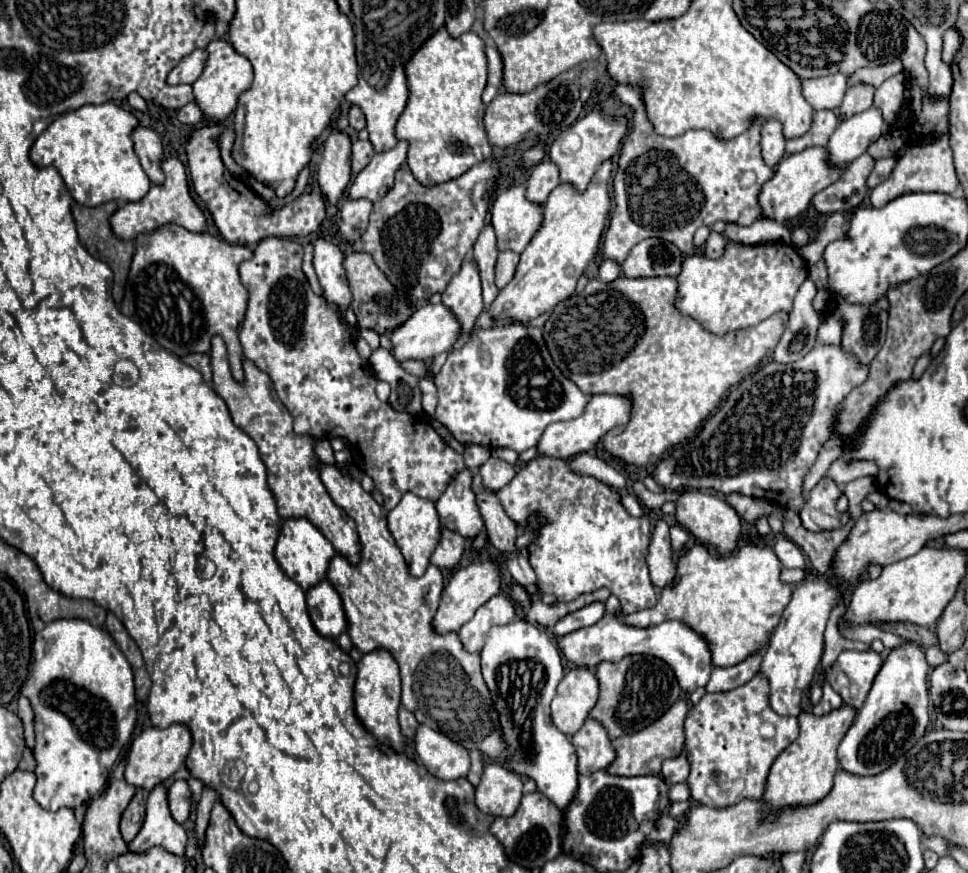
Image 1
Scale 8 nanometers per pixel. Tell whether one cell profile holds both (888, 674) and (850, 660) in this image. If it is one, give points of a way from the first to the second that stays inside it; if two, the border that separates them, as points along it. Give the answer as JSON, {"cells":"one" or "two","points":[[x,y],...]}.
{"cells":"two","points":[[857,711],[860,711],[860,708],[864,705],[874,678],[876,678],[878,670],[880,670],[881,665],[884,663],[884,654]]}

